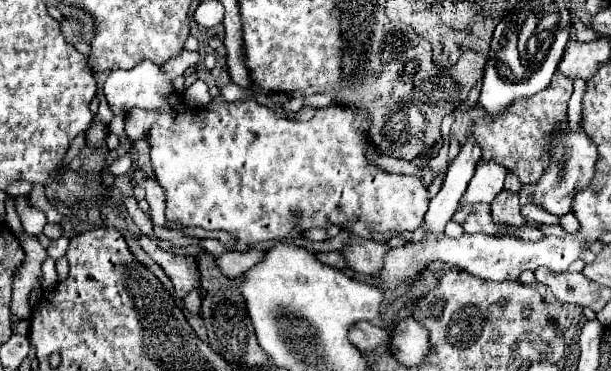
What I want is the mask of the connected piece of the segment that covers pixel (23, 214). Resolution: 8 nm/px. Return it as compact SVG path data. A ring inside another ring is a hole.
M24 196L16 198L16 212L18 212L18 216L20 216L20 220L22 220L22 226L24 226L24 230L26 230L28 234L34 234L34 236L36 236L36 234L40 234L42 228L46 226L46 216L44 216L44 212L32 208L32 206L26 202Z

